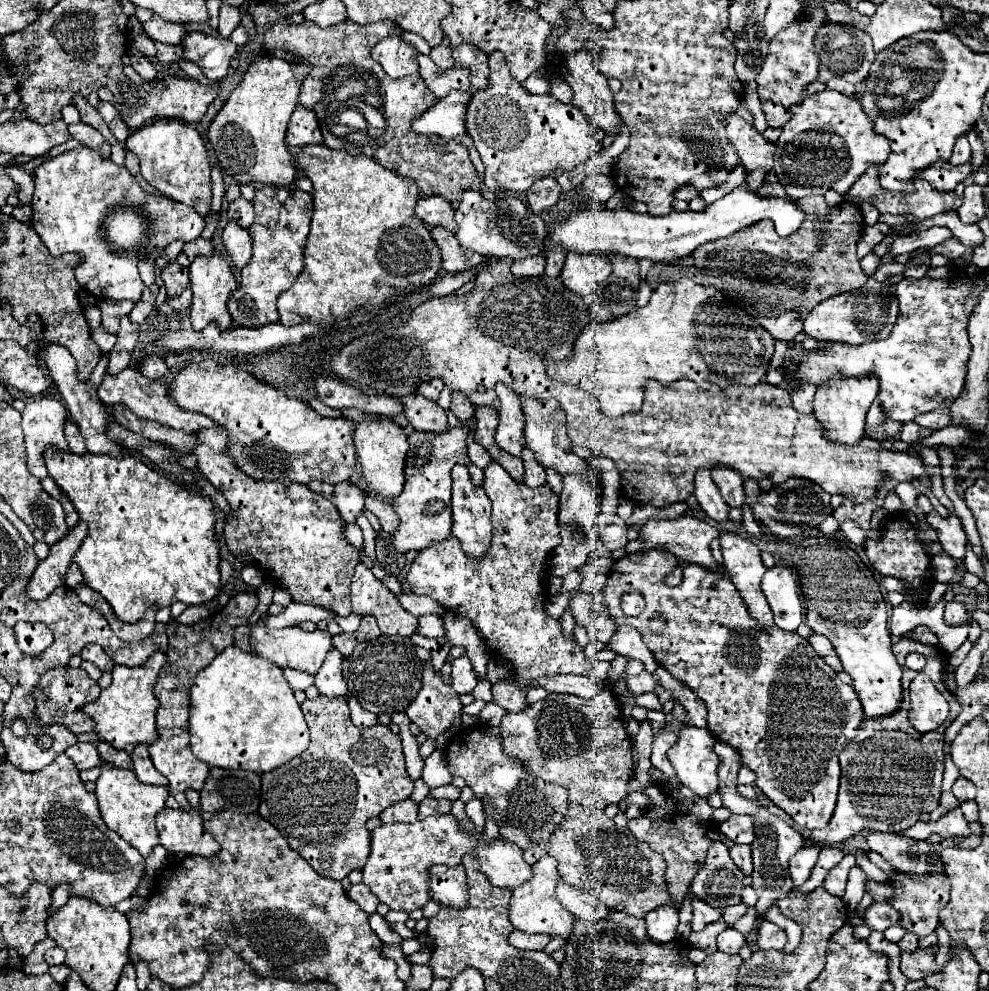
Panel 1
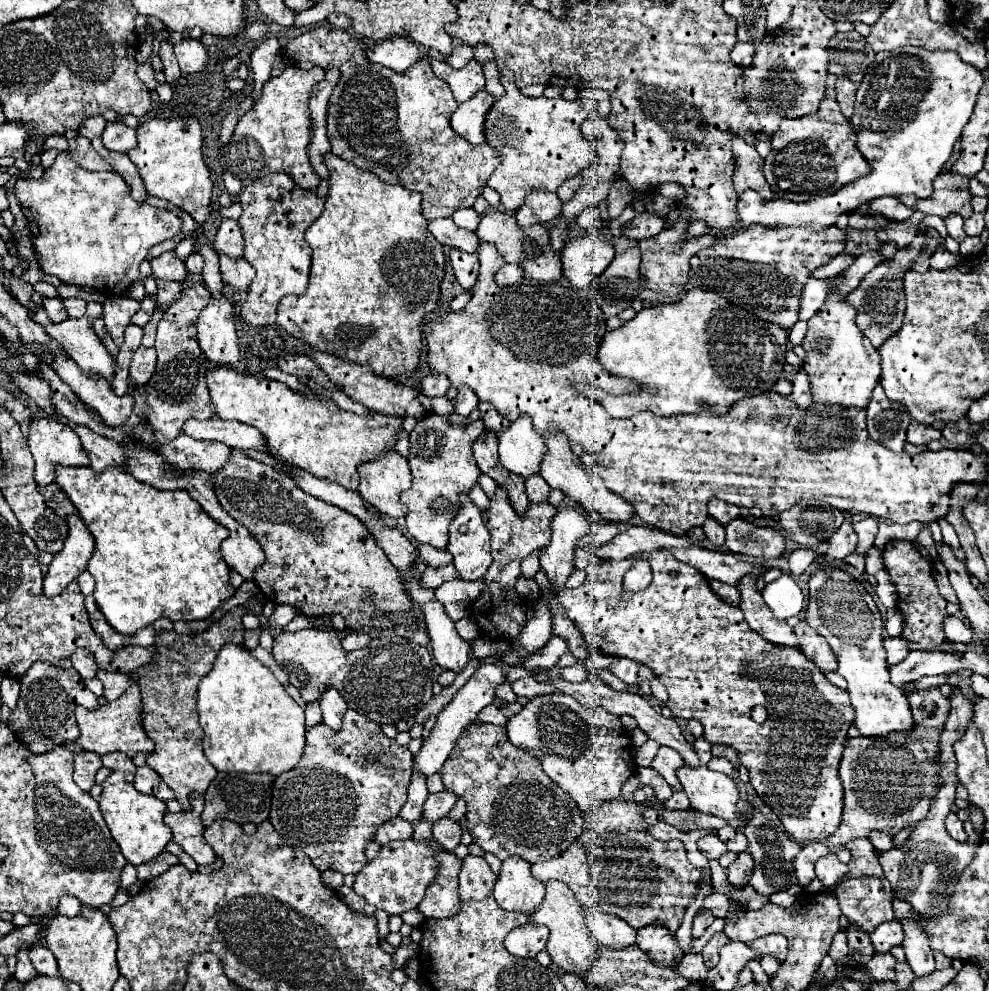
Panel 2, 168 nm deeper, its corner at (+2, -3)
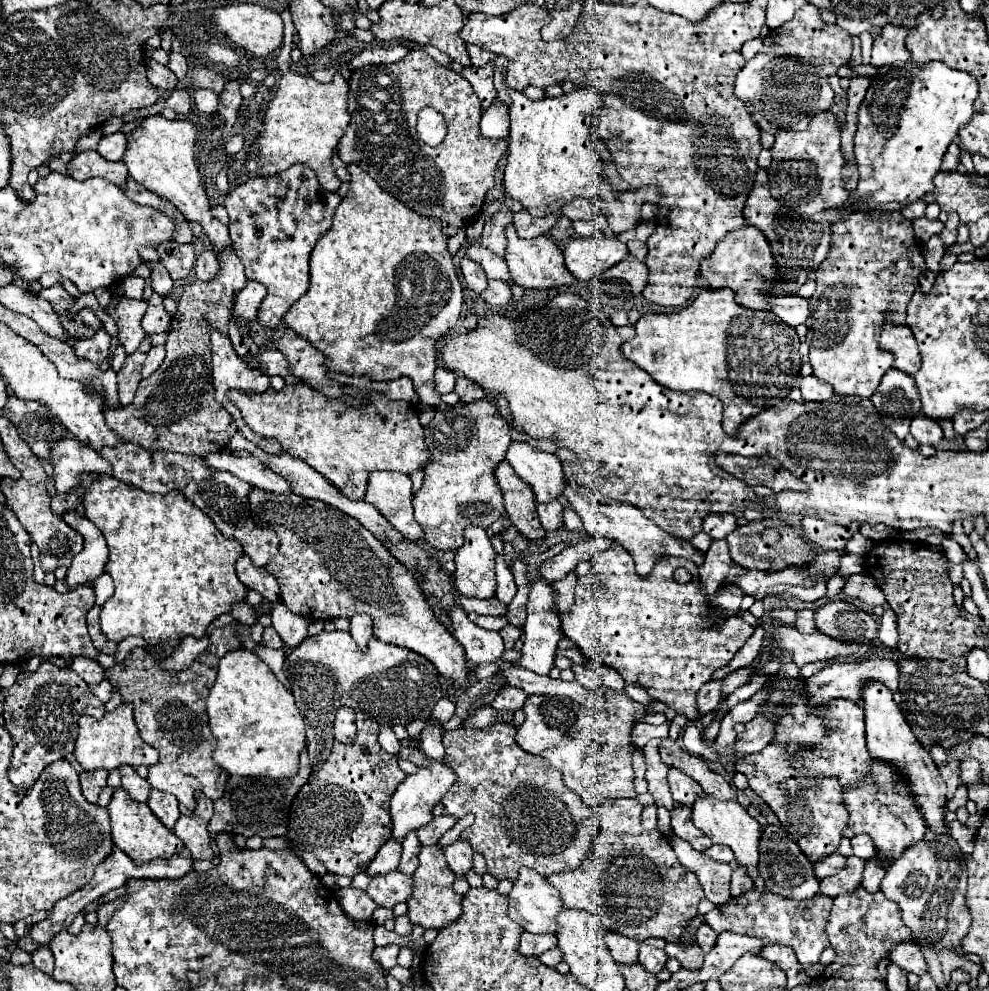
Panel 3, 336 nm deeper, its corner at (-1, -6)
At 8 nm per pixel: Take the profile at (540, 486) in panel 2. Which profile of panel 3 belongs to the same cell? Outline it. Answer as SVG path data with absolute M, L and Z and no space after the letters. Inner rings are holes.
M559 499L555 501L549 501L547 505L543 503L537 503L537 513L539 513L539 519L541 519L541 525L545 529L559 529L563 525L563 505L559 503Z

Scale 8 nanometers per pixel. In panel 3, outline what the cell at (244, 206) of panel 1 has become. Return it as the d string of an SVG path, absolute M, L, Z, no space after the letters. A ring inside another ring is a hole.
M223 249L223 253L217 253L219 261L219 273L211 281L195 281L185 287L177 313L171 319L171 329L167 331L167 355L159 369L143 379L139 383L135 401L121 409L105 409L105 423L107 427L119 435L119 439L137 443L147 451L175 451L175 453L187 453L187 455L207 455L211 451L227 449L227 441L237 431L233 417L227 413L223 405L215 401L213 385L211 385L211 341L209 341L209 325L217 327L227 335L227 323L233 313L233 295L245 285L247 277L243 273L243 263L233 253L233 249Z

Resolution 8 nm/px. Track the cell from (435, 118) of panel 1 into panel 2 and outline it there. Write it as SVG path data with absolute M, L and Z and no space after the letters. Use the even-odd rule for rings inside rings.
M482 90L468 102L462 102L450 118L454 132L460 134L462 138L466 138L470 144L484 144L486 142L484 120L494 102L496 102L496 98L492 94L488 94L486 90Z

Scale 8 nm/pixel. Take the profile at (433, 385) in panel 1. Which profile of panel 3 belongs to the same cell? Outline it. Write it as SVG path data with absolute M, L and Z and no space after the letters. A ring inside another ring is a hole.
M437 367L435 369L435 389L439 395L445 395L445 393L451 393L455 389L455 373L445 369L445 367Z

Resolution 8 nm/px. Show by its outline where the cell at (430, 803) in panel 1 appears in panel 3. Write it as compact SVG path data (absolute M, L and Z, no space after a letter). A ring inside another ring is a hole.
M461 837L457 841L453 841L451 845L443 847L443 855L455 875L465 875L473 867L473 861L471 861L473 849Z

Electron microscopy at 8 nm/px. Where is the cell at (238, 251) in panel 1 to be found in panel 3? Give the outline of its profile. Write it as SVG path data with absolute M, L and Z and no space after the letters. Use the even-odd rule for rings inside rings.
M247 281L247 285L241 289L241 293L235 293L233 315L243 317L245 321L253 321L265 293L267 291L259 281Z

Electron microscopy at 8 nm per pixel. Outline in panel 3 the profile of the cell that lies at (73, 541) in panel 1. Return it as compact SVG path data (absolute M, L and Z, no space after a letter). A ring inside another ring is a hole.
M65 513L63 521L73 529L77 529L83 535L83 543L85 543L83 551L73 557L71 567L67 569L67 577L63 581L67 587L75 587L75 585L93 581L97 575L103 573L109 551L99 529L95 529L95 525L87 521L83 515Z

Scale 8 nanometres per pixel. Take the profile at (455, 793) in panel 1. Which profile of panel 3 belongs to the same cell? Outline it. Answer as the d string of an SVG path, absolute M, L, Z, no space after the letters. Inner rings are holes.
M441 815L441 817L433 817L433 821L429 821L423 829L417 831L417 837L423 845L437 845L437 841L441 839L441 835L445 831L449 831L453 825L457 823L455 815Z

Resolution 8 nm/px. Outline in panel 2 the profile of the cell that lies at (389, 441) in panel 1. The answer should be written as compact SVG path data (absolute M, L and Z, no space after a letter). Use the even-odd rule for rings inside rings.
M388 452L382 460L358 466L360 496L378 512L390 518L404 518L408 508L400 502L400 494L412 486L408 460L398 452Z

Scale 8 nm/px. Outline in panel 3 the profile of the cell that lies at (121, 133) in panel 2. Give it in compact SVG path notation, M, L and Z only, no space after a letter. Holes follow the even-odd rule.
M113 133L113 135L103 137L99 141L97 151L107 161L121 161L123 159L123 153L127 151L127 135L125 133Z

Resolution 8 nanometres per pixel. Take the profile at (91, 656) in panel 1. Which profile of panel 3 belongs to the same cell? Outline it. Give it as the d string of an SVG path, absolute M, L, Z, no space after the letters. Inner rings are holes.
M75 657L75 659L71 659L69 667L71 667L77 675L81 675L87 685L97 685L97 683L103 681L103 667L101 667L97 661L93 661L93 659Z

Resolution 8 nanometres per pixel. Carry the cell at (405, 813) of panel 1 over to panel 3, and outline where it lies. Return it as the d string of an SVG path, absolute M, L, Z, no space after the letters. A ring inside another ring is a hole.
M389 839L387 843L381 845L379 853L375 855L375 859L371 861L371 865L367 867L367 873L379 875L379 873L389 873L393 869L397 869L399 865L399 857L401 857L401 841L393 841Z

